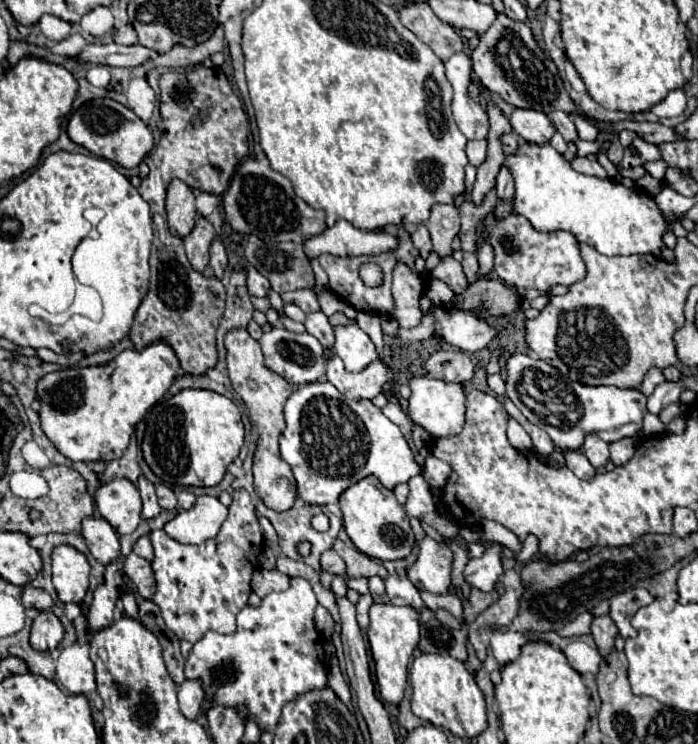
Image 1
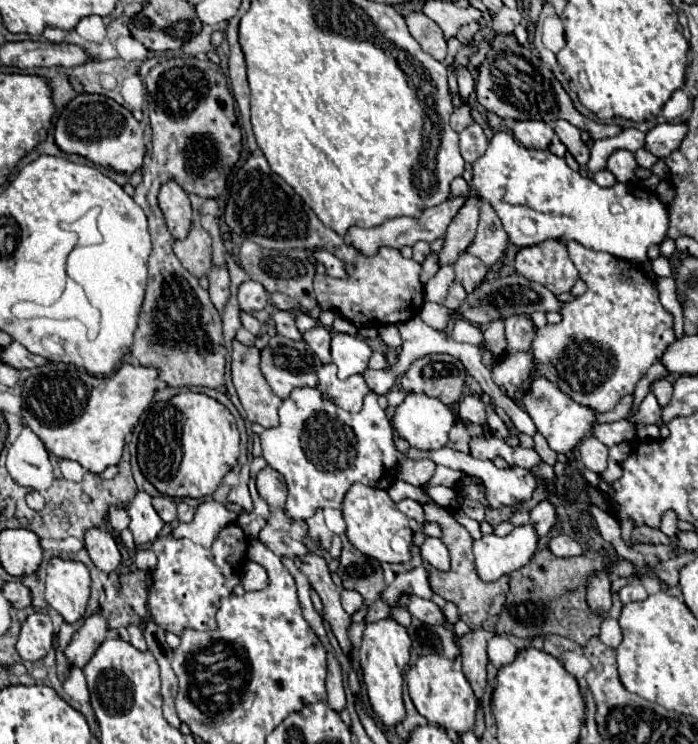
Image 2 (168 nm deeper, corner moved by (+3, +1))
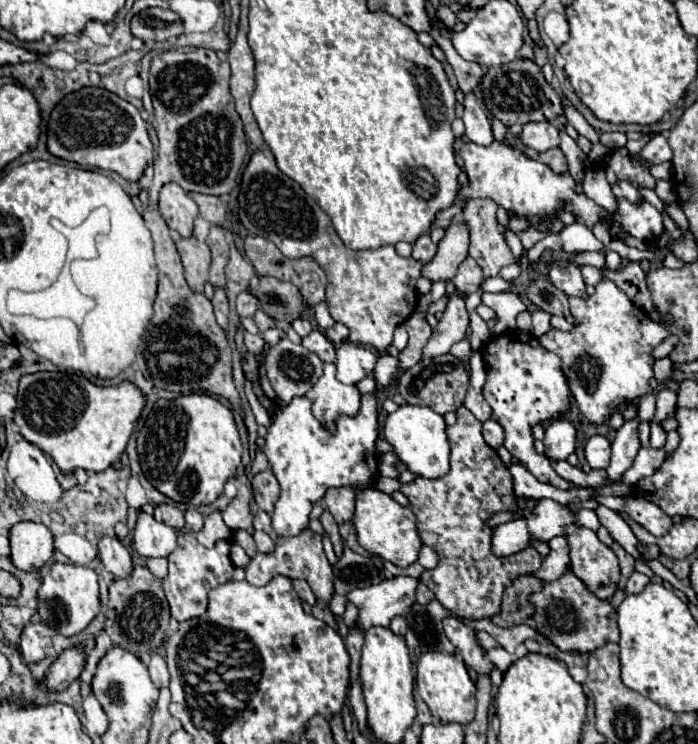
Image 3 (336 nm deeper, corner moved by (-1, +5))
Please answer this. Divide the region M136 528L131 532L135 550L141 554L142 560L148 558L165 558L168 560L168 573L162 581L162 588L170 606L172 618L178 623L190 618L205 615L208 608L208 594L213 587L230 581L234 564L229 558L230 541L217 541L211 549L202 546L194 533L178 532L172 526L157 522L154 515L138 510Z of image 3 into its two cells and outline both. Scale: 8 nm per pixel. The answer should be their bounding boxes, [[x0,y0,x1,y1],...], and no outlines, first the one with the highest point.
[[131,510,178,560],[162,532,234,623]]

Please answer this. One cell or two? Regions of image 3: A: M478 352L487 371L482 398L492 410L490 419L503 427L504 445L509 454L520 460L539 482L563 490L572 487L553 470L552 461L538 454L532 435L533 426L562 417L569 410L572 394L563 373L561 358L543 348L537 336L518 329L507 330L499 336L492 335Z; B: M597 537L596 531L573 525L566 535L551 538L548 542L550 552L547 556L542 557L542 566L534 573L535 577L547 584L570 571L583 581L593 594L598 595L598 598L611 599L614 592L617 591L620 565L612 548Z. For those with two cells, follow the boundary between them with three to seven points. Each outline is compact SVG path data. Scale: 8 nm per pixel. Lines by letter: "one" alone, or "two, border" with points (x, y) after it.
A: one
B: two, border (565, 535), (568, 553), (570, 570)

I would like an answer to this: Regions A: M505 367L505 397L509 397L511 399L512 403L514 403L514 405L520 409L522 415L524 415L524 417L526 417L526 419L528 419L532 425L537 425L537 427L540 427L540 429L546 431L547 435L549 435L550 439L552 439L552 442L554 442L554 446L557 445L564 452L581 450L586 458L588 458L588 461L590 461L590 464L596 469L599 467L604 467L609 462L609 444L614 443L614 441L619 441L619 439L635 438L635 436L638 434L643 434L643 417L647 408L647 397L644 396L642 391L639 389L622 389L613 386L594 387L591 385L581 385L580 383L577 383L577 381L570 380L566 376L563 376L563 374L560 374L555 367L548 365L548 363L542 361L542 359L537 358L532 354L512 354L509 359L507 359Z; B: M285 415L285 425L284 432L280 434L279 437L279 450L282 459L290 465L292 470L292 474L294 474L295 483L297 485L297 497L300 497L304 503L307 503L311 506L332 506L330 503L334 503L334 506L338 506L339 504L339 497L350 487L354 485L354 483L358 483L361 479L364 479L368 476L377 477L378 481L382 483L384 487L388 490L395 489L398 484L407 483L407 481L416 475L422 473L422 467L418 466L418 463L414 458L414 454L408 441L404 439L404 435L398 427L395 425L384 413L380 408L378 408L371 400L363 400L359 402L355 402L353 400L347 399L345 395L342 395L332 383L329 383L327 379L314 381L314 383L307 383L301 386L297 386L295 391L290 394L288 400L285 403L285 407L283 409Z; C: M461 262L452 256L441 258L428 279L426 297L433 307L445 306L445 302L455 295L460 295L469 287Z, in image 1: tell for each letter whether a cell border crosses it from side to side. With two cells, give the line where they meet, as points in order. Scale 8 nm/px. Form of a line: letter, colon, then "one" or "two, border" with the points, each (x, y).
A: two, border (608, 444), (595, 433), (590, 433), (584, 438), (581, 449)
B: one
C: two, border (430, 278), (438, 278), (455, 294)

